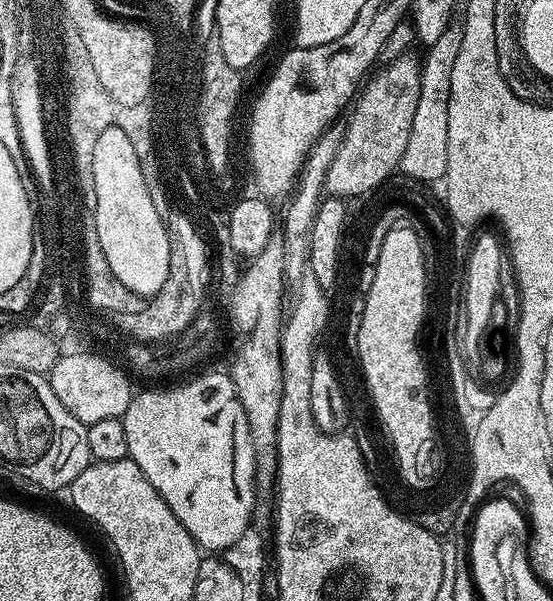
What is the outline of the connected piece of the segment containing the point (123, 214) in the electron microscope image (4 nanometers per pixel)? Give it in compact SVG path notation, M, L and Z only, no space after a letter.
M113 126L103 127L94 141L94 161L92 162L92 176L95 185L95 228L98 229L99 244L107 257L111 273L135 294L148 297L159 292L163 278L163 265L169 259L169 233L165 221L147 191L147 183L143 179L139 157L135 155L135 148L129 147L129 139L121 135Z

